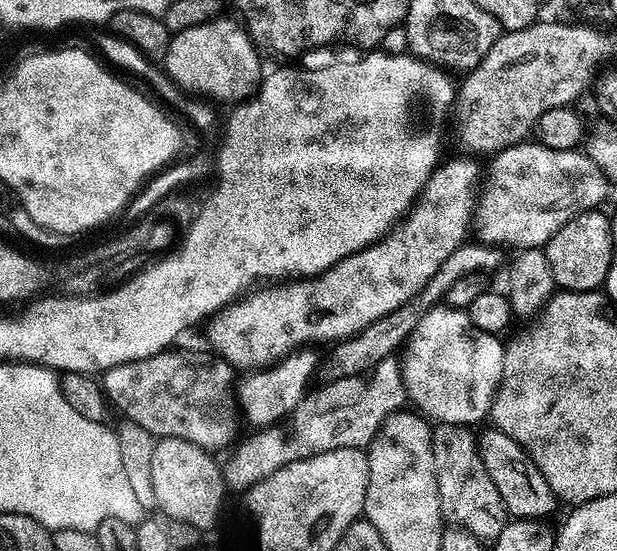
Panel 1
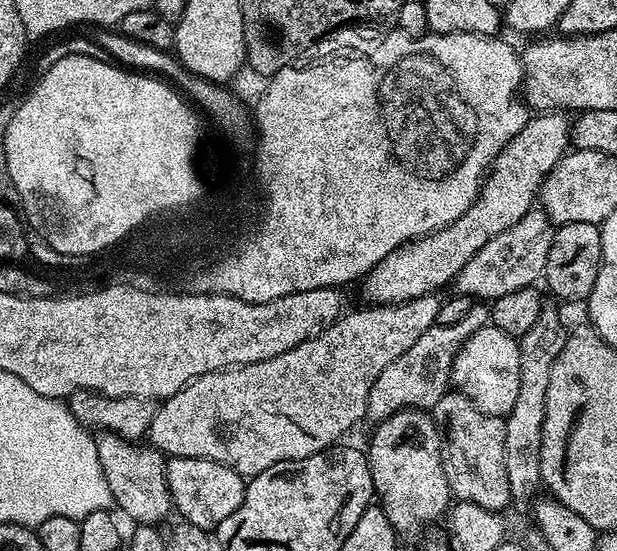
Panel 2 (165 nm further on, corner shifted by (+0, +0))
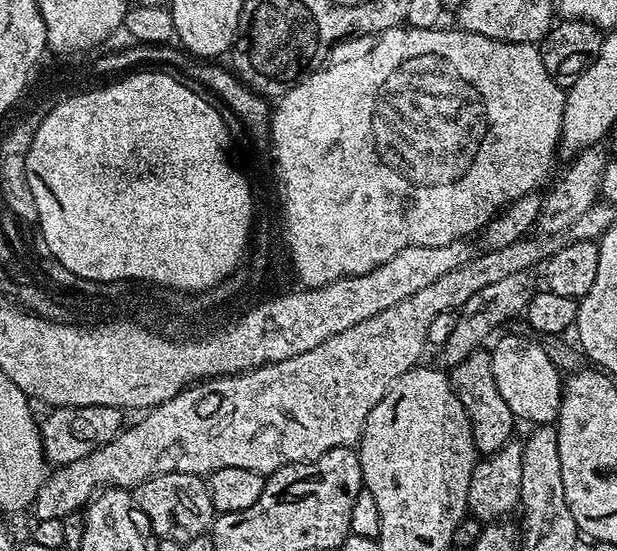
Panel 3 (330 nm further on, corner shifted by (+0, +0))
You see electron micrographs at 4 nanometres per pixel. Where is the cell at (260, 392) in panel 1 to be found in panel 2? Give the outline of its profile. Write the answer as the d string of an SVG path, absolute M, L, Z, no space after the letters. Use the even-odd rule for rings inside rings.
M429 294L401 304L363 306L357 312L348 310L322 334L294 346L294 350L286 350L286 354L278 354L278 358L202 374L155 409L146 435L151 447L168 458L189 456L213 460L230 466L245 478L262 474L262 470L278 462L310 458L310 454L333 447L339 436L346 435L360 419L367 417L370 390L378 374L382 374L398 354L406 354L436 323L442 303L438 297Z

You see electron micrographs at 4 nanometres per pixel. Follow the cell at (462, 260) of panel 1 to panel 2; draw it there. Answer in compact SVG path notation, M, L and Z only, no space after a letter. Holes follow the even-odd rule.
M542 210L526 213L519 222L510 226L510 230L494 234L494 238L490 238L490 242L486 242L486 246L482 246L466 266L462 266L454 281L455 291L480 302L491 302L502 298L502 294L511 294L513 290L533 287L543 277L553 231L551 218Z

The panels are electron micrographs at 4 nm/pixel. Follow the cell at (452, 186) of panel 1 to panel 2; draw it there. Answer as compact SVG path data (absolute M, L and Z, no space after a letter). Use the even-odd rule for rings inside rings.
M557 110L540 112L529 118L526 126L498 154L496 163L485 175L484 183L480 186L480 193L476 195L476 200L460 218L450 222L450 226L446 226L442 230L432 232L428 236L419 236L416 240L402 245L398 250L386 254L386 258L382 258L368 272L368 275L363 277L364 296L368 299L365 301L372 306L401 304L419 296L435 293L440 290L436 288L444 288L447 284L449 287L460 275L462 266L466 266L466 262L470 262L470 258L474 258L474 254L478 254L478 250L482 250L482 246L486 246L486 242L490 242L490 238L494 238L494 234L502 234L502 230L510 230L510 226L514 226L526 213L533 211L544 179L550 174L550 170L554 170L556 163L570 148L570 120L569 117L564 116L567 115L563 111Z

